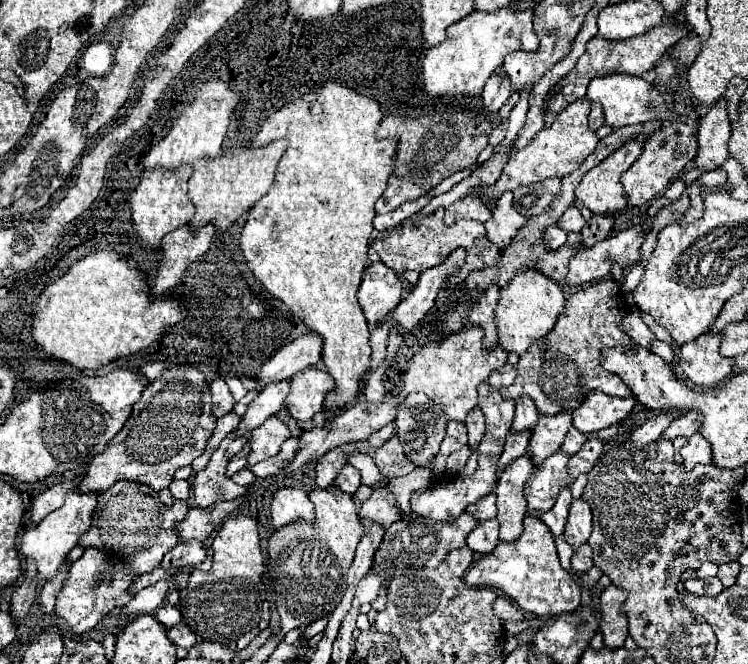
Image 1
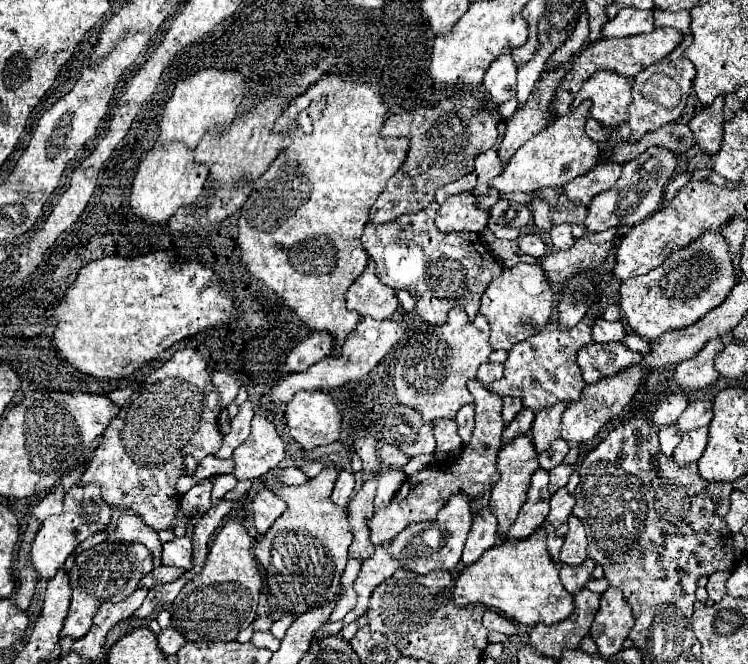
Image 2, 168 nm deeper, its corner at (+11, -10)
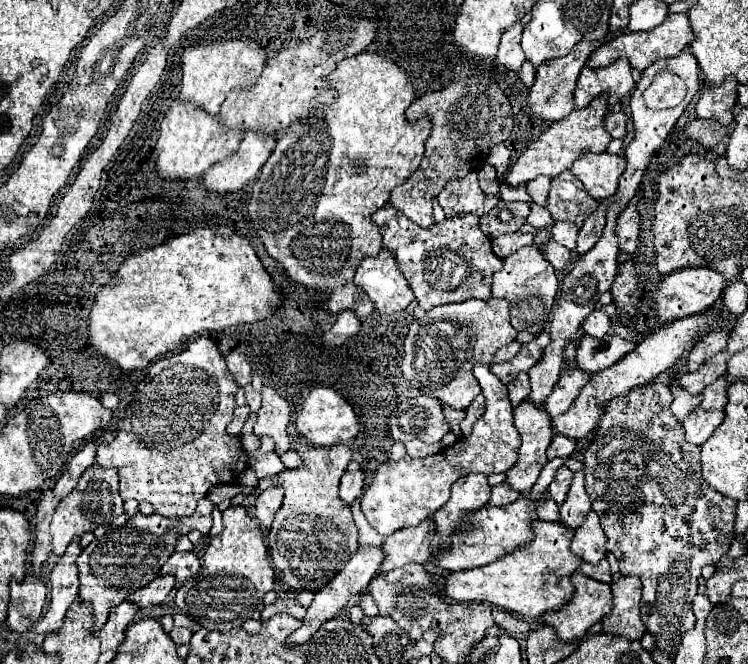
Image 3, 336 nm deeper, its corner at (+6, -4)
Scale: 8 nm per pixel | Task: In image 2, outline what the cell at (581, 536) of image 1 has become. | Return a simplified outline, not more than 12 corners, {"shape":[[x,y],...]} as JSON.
{"shape":[[568,517],[560,561],[580,565],[586,535],[578,517]]}

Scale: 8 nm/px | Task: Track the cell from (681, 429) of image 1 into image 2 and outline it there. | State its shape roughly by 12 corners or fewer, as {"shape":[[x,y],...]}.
{"shape":[[696,399],[676,421],[680,435],[706,427],[712,419],[710,401]]}

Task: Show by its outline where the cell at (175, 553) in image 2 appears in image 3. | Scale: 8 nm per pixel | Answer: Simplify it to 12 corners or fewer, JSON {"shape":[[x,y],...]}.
{"shape":[[193,551],[173,553],[161,575],[173,575],[177,583],[199,571]]}

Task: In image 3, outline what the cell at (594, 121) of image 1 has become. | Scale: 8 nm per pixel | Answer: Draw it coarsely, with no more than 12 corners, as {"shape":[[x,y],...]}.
{"shape":[[609,113],[605,121],[613,139],[625,139],[625,113]]}

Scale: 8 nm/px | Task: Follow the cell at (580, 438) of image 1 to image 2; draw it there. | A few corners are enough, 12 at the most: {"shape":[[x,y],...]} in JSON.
{"shape":[[562,437],[538,455],[540,467],[552,471],[570,451]]}

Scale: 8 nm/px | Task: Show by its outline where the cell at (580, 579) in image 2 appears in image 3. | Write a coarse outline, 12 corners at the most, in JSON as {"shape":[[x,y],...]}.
{"shape":[[609,561],[599,565],[583,563],[581,573],[611,585]]}

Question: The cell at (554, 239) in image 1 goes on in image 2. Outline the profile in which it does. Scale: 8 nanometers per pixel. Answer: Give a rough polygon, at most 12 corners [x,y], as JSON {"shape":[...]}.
{"shape":[[538,235],[516,239],[520,255],[536,259],[546,255],[546,243]]}

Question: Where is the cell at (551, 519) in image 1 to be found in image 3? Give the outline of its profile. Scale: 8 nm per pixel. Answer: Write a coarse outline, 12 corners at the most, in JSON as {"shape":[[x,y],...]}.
{"shape":[[577,471],[565,503],[561,521],[577,529],[591,501],[585,493],[585,473]]}

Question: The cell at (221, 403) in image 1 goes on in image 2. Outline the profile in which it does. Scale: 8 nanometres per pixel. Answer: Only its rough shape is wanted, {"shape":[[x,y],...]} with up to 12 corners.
{"shape":[[214,373],[212,383],[226,409],[238,395],[238,381],[228,373]]}

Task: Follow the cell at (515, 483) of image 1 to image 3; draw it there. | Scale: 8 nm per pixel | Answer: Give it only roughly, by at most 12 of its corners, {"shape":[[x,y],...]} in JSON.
{"shape":[[533,401],[515,407],[519,459],[507,471],[515,491],[531,491],[547,463],[553,423]]}

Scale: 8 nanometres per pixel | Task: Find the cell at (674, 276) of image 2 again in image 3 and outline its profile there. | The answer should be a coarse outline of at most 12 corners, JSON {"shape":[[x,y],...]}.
{"shape":[[713,269],[665,275],[653,297],[663,321],[707,311],[725,281]]}

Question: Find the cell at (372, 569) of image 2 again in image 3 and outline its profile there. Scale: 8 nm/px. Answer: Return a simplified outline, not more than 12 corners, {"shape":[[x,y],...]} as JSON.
{"shape":[[433,519],[405,527],[383,543],[381,573],[433,555]]}

